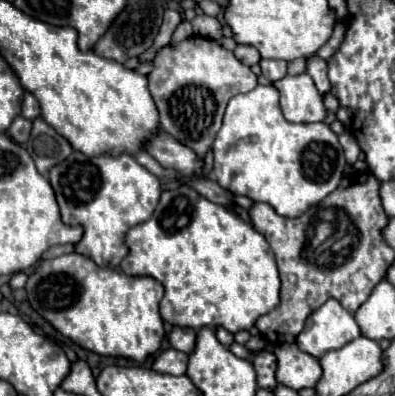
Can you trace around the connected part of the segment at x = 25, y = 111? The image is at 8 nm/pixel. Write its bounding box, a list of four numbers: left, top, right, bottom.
[21,92,41,120]

